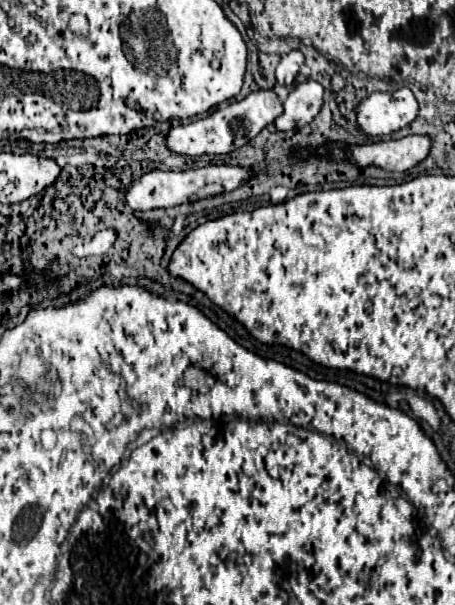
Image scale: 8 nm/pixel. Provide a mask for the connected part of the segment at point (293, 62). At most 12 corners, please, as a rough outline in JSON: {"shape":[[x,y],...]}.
{"shape":[[299,50],[285,54],[277,66],[279,84],[291,86],[303,66]]}

